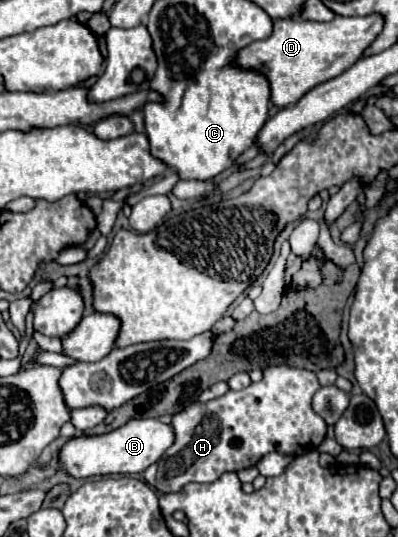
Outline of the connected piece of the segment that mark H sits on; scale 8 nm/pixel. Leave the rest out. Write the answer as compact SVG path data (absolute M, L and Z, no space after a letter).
M270 365L264 369L264 377L258 383L250 383L246 389L228 391L226 395L212 399L208 403L192 403L178 411L172 419L176 433L174 445L160 457L158 463L144 471L144 479L162 493L172 493L182 489L186 483L212 483L224 473L238 473L246 467L254 467L264 455L278 451L286 455L302 455L314 451L326 437L326 421L312 409L312 397L320 389L316 373L290 367L290 365Z

